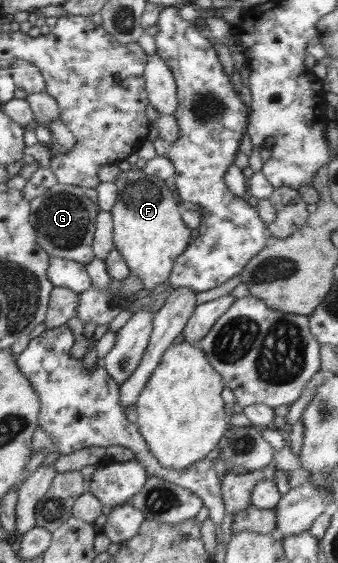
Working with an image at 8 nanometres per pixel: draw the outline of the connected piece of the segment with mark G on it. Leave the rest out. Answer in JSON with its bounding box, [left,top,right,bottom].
[30,183,101,264]

